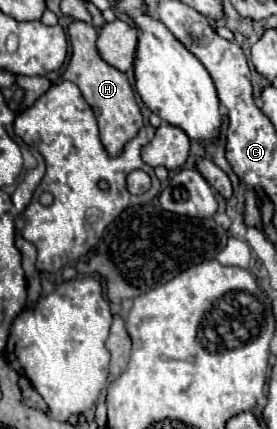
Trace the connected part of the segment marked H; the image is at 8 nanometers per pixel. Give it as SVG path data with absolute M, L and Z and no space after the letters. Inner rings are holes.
M73 21L69 25L69 39L71 39L71 59L69 65L63 73L65 81L71 81L79 87L79 91L83 93L85 101L91 105L91 109L95 111L97 123L99 123L99 131L101 131L101 143L105 145L105 151L109 153L109 157L117 157L125 143L131 141L137 131L143 127L143 117L141 117L140 108L135 101L135 93L129 85L129 79L125 73L121 73L119 69L107 65L95 47L97 41L97 29L89 23L83 21Z

